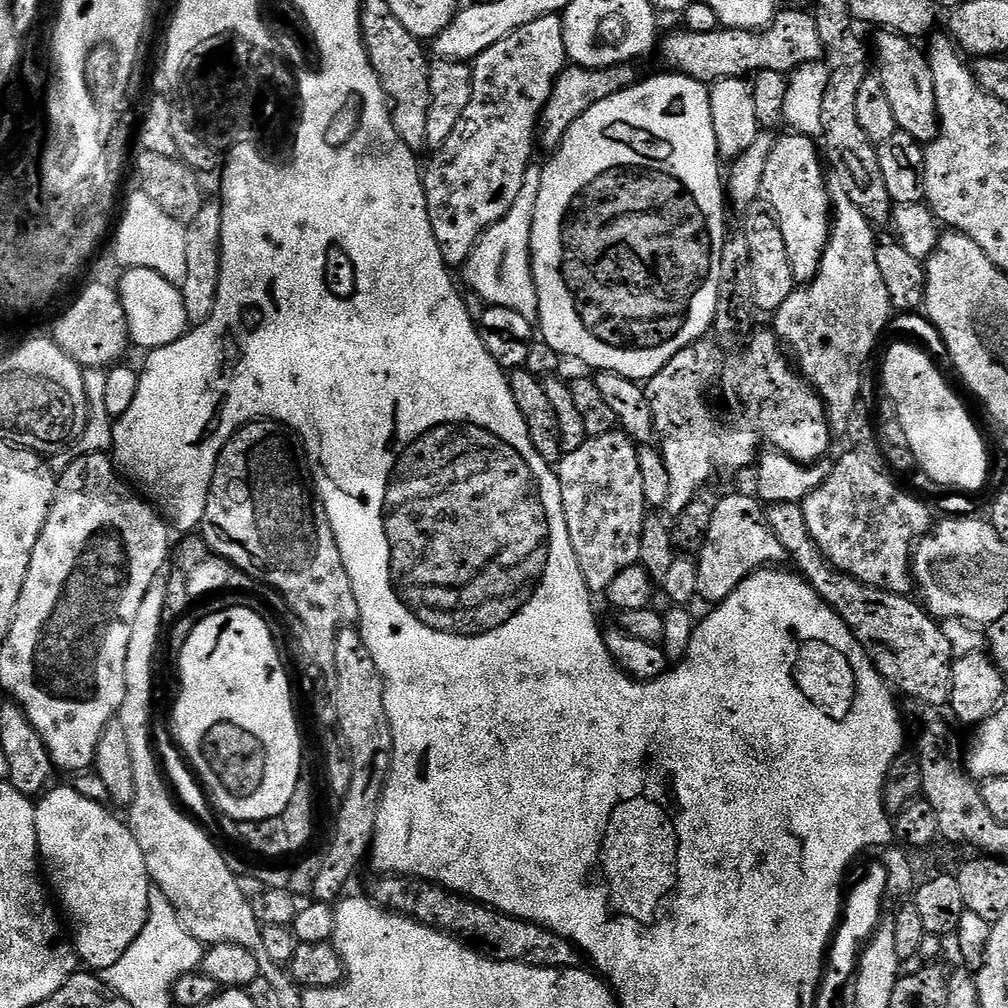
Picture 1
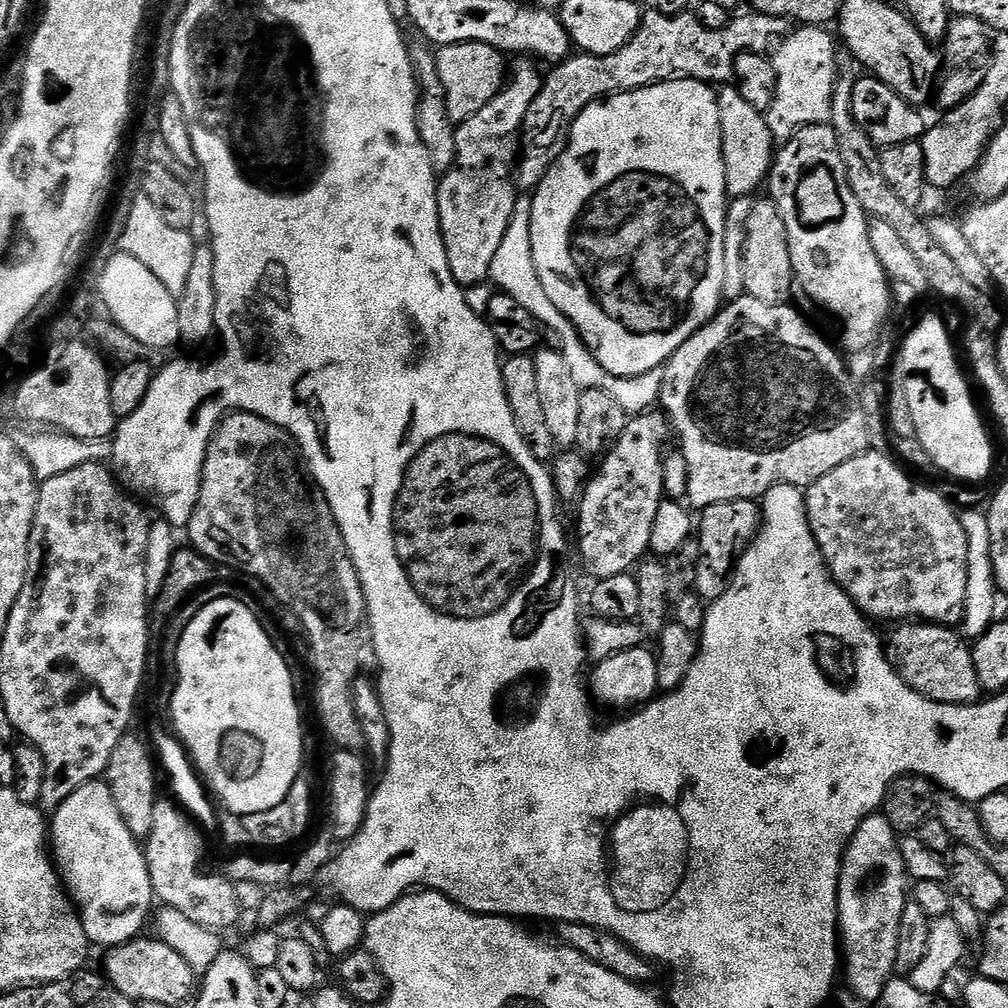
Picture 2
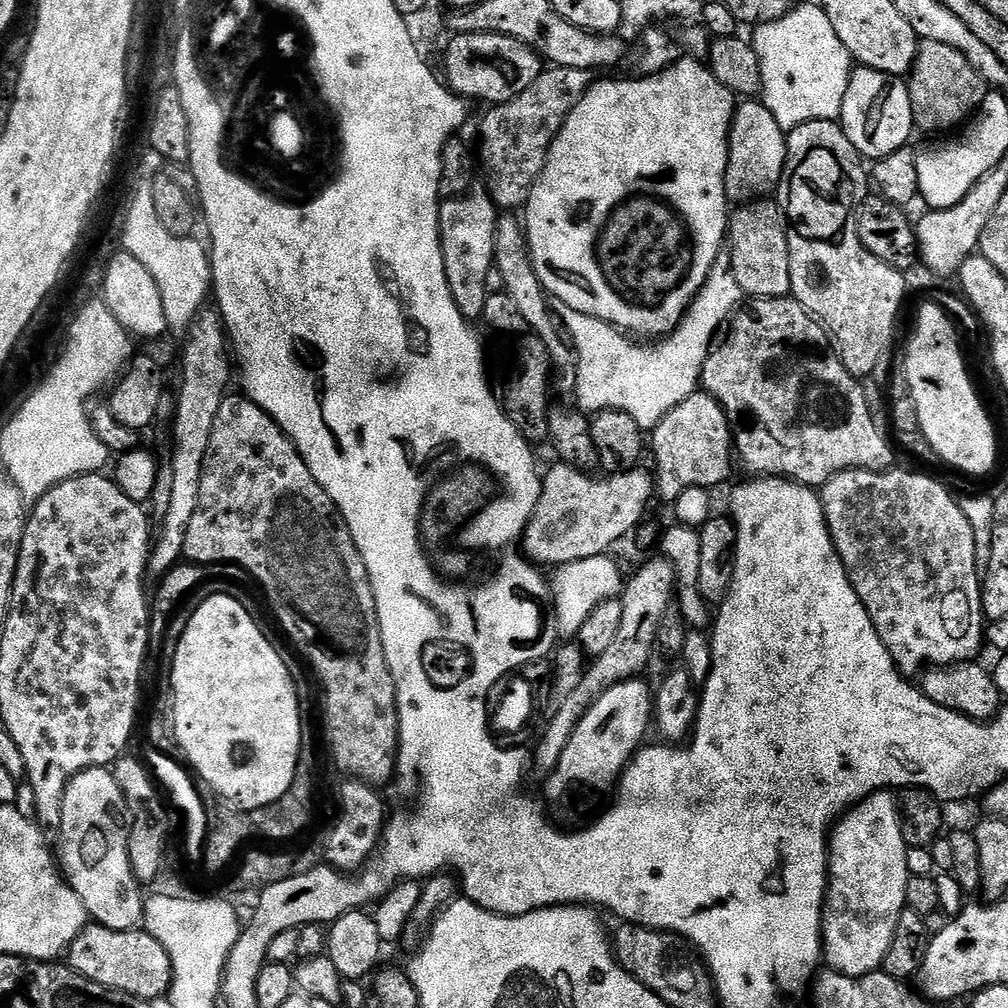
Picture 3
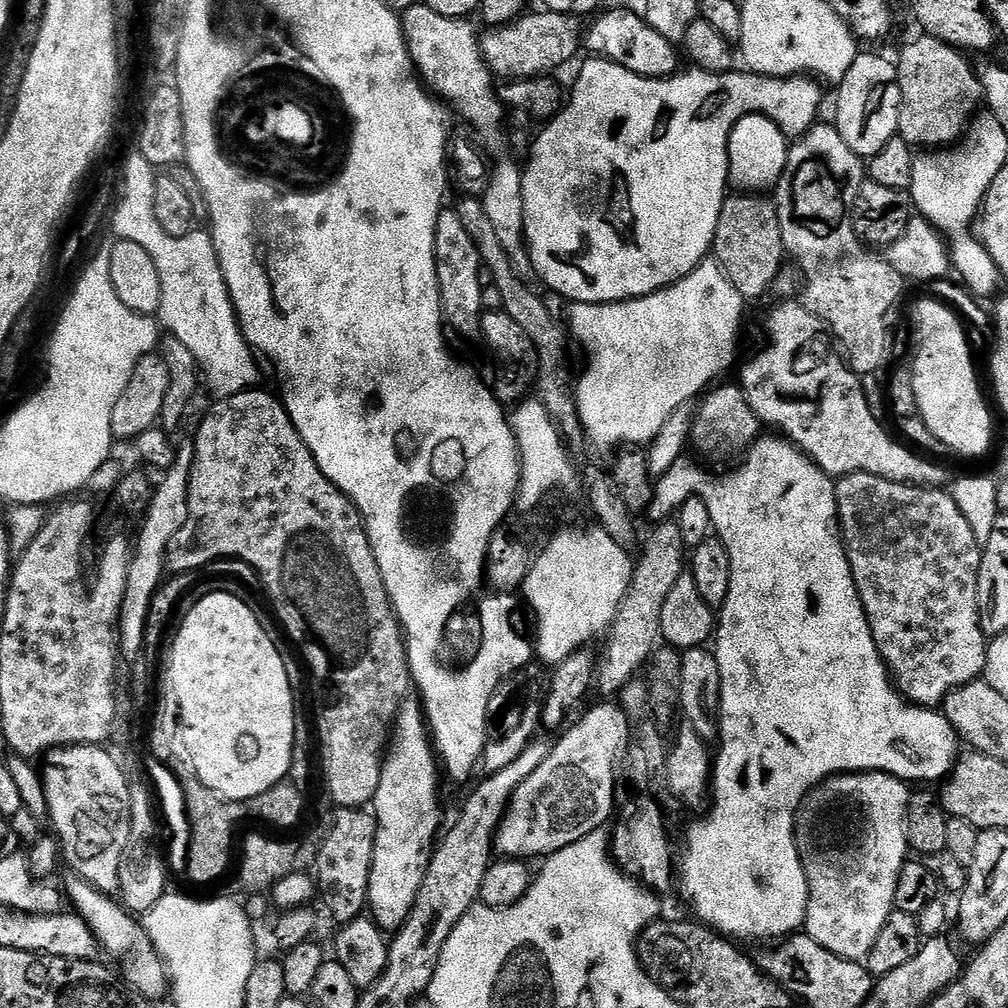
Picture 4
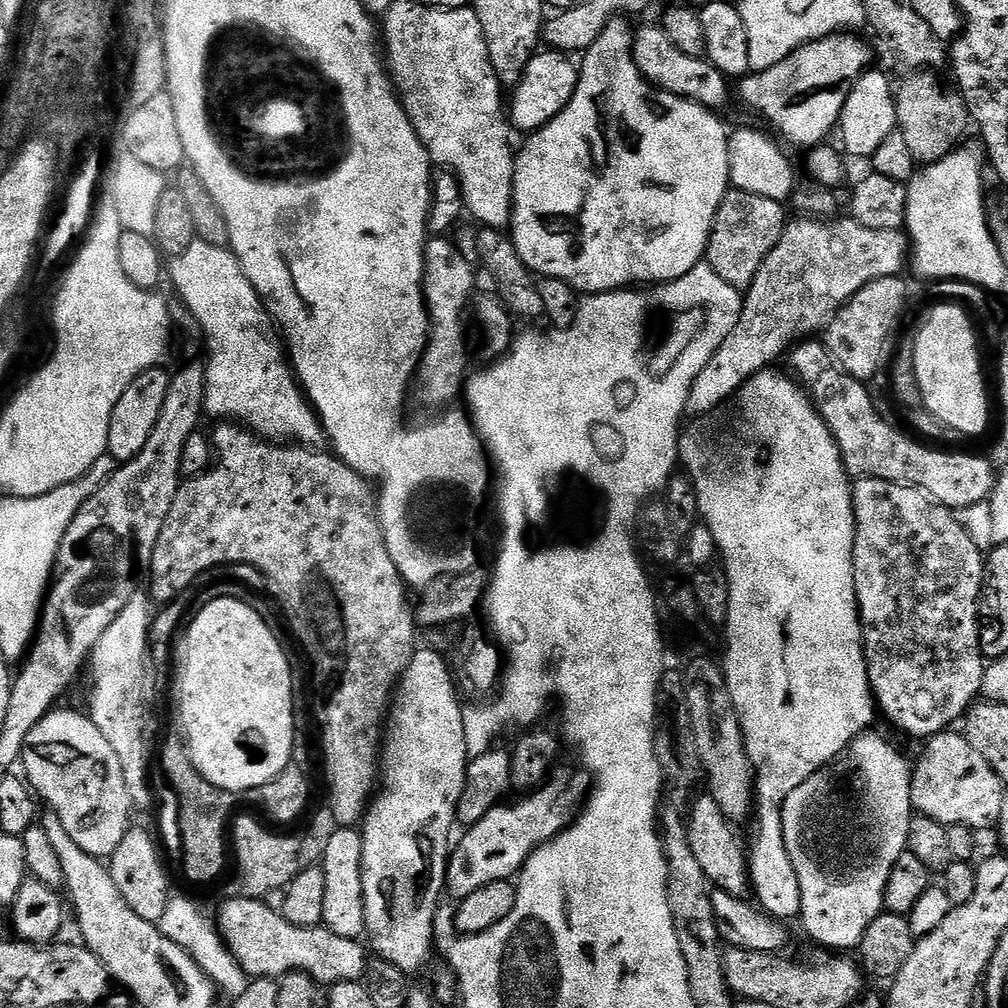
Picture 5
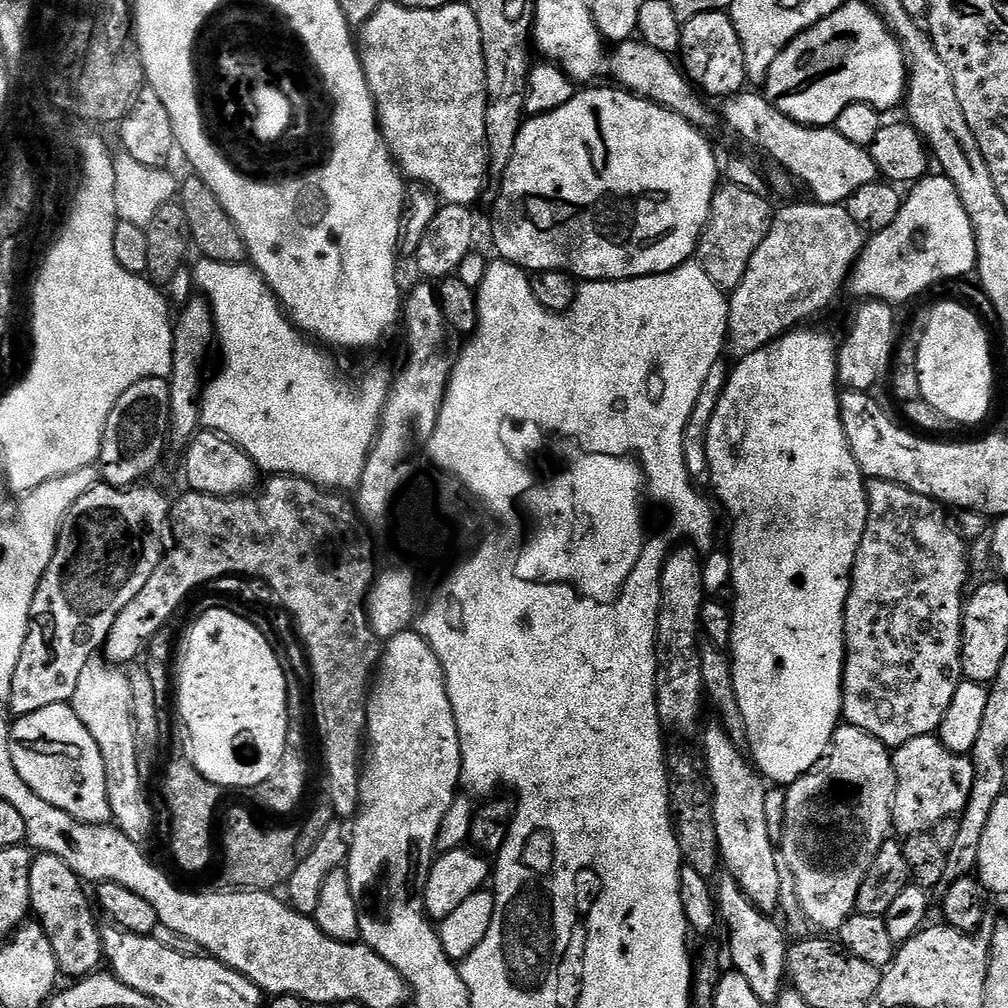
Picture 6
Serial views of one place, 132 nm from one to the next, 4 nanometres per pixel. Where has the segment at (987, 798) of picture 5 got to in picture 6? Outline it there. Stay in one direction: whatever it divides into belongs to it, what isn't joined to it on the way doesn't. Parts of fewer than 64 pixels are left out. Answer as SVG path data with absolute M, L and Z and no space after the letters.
M939 735L914 738L892 752L896 770L896 798L892 804L895 831L907 838L919 832L931 832L942 818L959 817L968 804L976 778L976 767L967 755L951 752Z

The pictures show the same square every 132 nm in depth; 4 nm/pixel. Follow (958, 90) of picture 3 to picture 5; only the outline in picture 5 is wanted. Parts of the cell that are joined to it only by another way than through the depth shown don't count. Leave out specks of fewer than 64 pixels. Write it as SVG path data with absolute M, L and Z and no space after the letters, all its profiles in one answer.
M916 70L905 76L908 77L901 84L898 84L894 92L896 98L896 126L902 134L902 139L906 141L910 154L914 154L917 165L931 166L937 164L942 158L949 156L951 152L956 151L958 145L965 139L965 137L963 138L964 131L970 128L968 107L959 91L953 90L951 87L948 89L936 77L939 75L935 71Z

